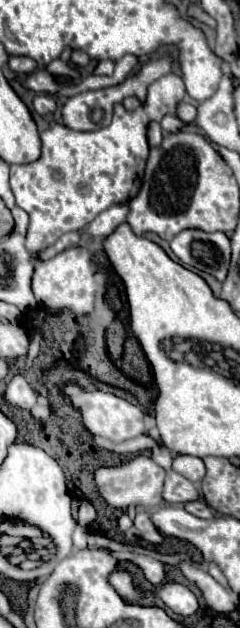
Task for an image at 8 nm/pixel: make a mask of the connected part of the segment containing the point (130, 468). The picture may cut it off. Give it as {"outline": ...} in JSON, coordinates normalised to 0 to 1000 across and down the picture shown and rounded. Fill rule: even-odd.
{"outline":[[[604,723],[563,726],[554,732],[504,739],[504,742],[463,742],[463,745],[404,745],[396,748],[396,771],[429,796],[471,806],[471,809],[529,809],[529,806],[663,806],[688,803],[671,783],[679,783],[679,764],[688,764],[688,748],[654,745],[638,732]]]}

